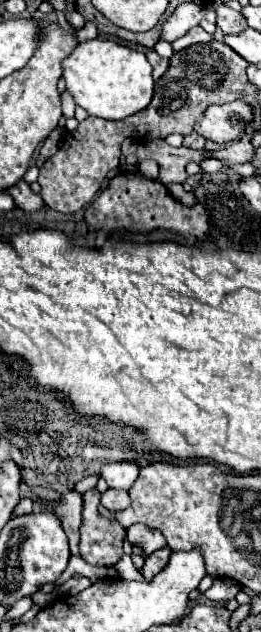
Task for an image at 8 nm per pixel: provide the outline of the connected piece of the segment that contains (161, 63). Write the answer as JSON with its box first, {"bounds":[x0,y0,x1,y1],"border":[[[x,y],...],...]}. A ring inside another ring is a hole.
{"bounds":[146,50,168,80],"border":[[[150,50],[150,52],[146,52],[146,58],[148,58],[148,62],[152,64],[152,68],[154,68],[154,72],[152,72],[152,76],[154,76],[154,80],[158,80],[164,72],[166,72],[166,68],[168,68],[168,58],[162,58],[162,56],[158,56],[154,50]]]}

